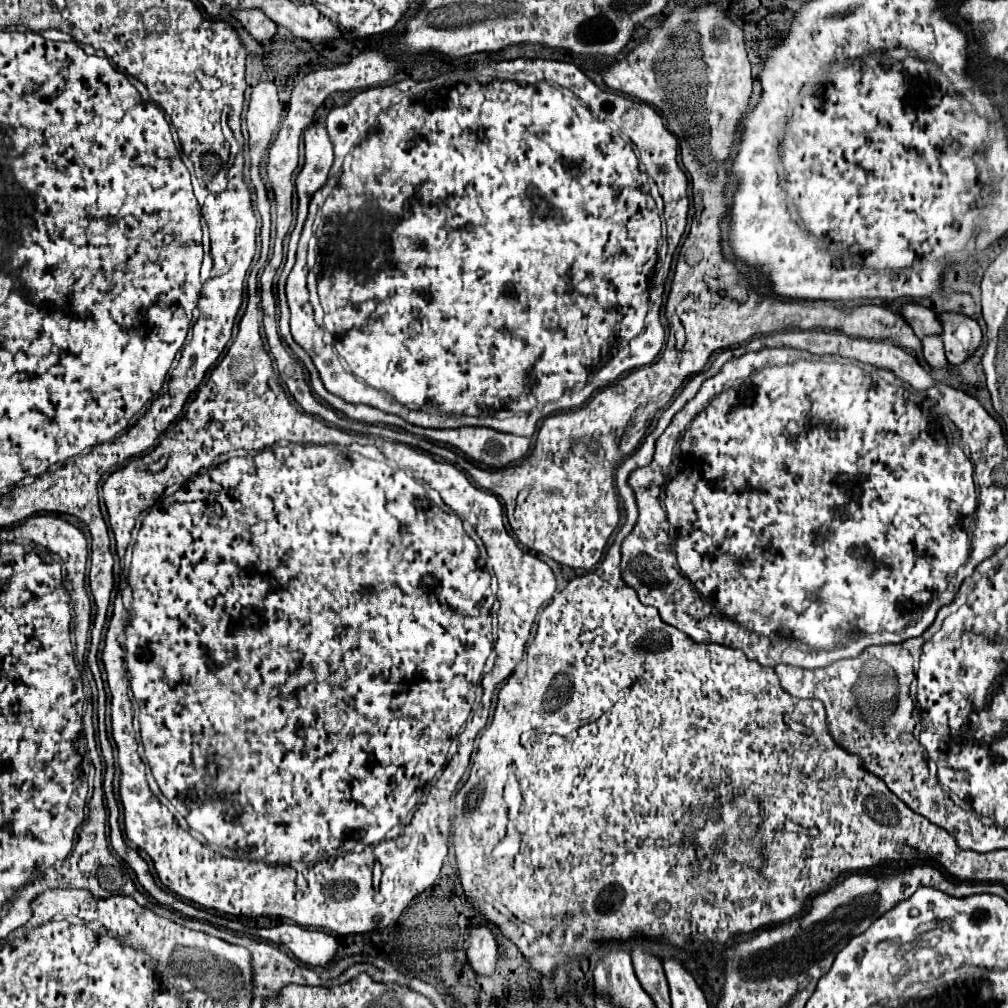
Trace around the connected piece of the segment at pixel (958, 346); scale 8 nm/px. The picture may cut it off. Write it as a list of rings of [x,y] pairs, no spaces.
[[[955,312],[939,314],[939,320],[943,326],[941,338],[945,344],[945,354],[949,364],[953,366],[963,364],[969,356],[975,354],[975,350],[983,342],[979,324],[973,318],[965,314],[955,314]]]

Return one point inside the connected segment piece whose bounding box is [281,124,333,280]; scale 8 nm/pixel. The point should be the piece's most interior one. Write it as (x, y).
(318, 149)

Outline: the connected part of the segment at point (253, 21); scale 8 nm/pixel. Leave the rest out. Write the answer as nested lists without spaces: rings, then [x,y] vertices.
[[[241,10],[233,12],[233,16],[259,44],[273,40],[273,36],[277,34],[277,24],[273,24],[273,20],[269,20],[261,10]]]

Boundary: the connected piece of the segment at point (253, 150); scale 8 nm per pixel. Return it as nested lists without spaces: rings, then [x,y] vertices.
[[[259,82],[253,92],[251,92],[251,102],[249,102],[249,108],[247,108],[247,128],[249,128],[249,154],[251,154],[251,182],[255,186],[255,192],[257,192],[257,208],[261,212],[261,218],[263,218],[263,228],[261,228],[261,238],[263,238],[263,244],[267,246],[269,244],[269,226],[271,226],[271,204],[269,204],[269,196],[267,196],[267,186],[261,178],[261,160],[271,144],[271,140],[275,138],[277,130],[279,130],[279,124],[281,124],[281,112],[283,112],[283,106],[279,102],[279,96],[277,96],[277,86],[273,82]]]

